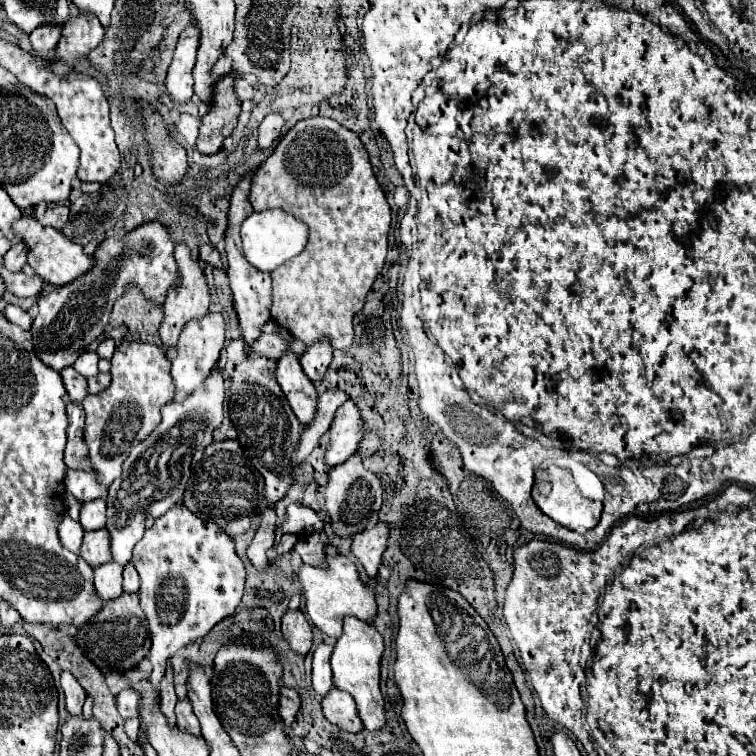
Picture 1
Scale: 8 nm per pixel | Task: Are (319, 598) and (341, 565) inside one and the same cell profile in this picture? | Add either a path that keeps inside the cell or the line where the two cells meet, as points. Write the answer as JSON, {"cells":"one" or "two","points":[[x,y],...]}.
{"cells":"one","points":[[331,581]]}

